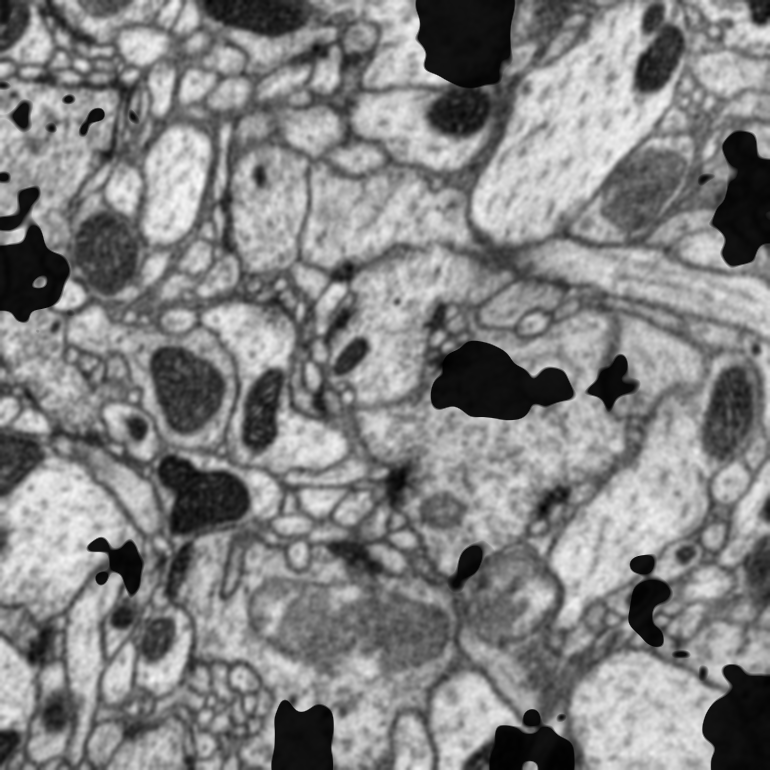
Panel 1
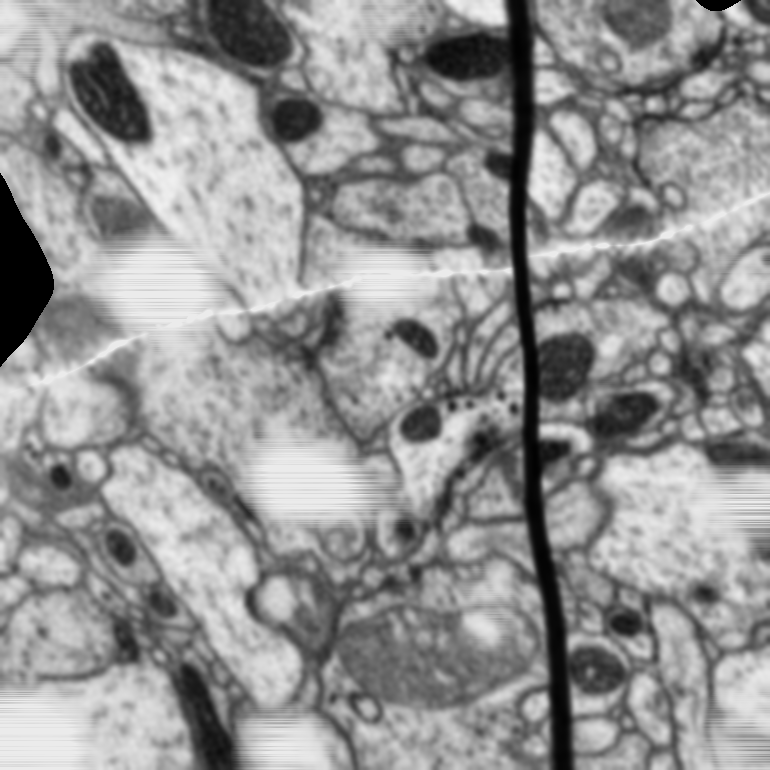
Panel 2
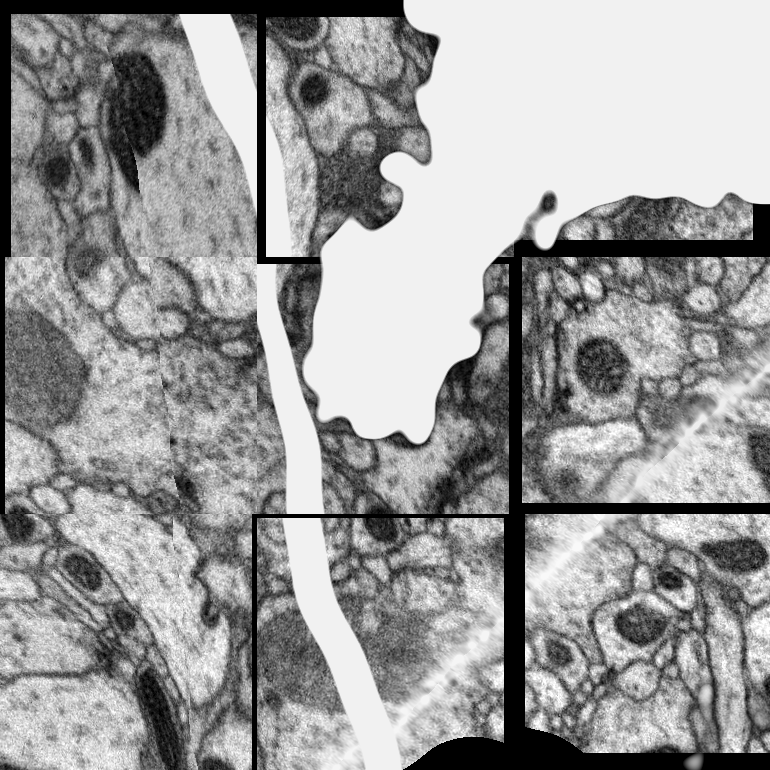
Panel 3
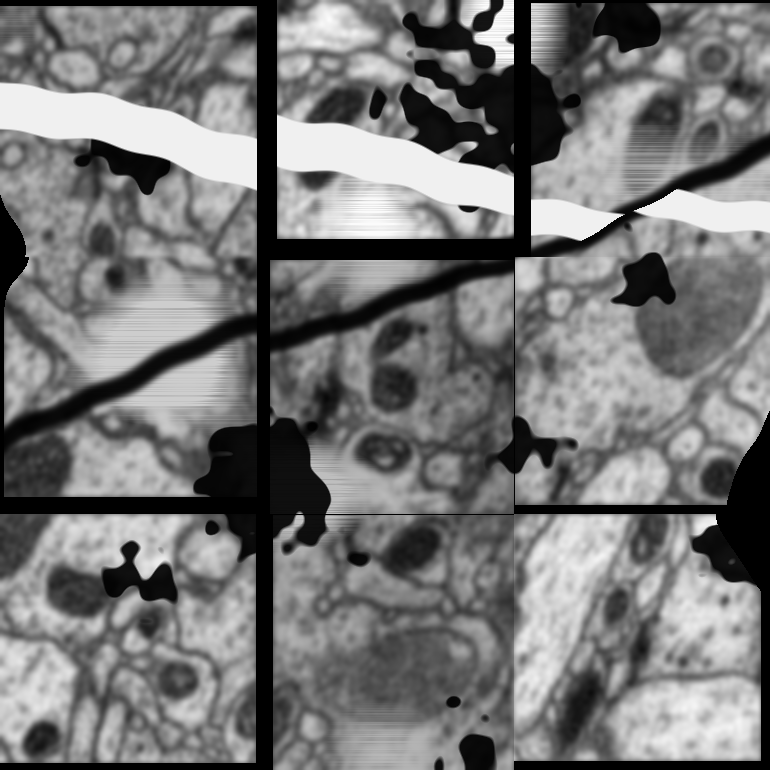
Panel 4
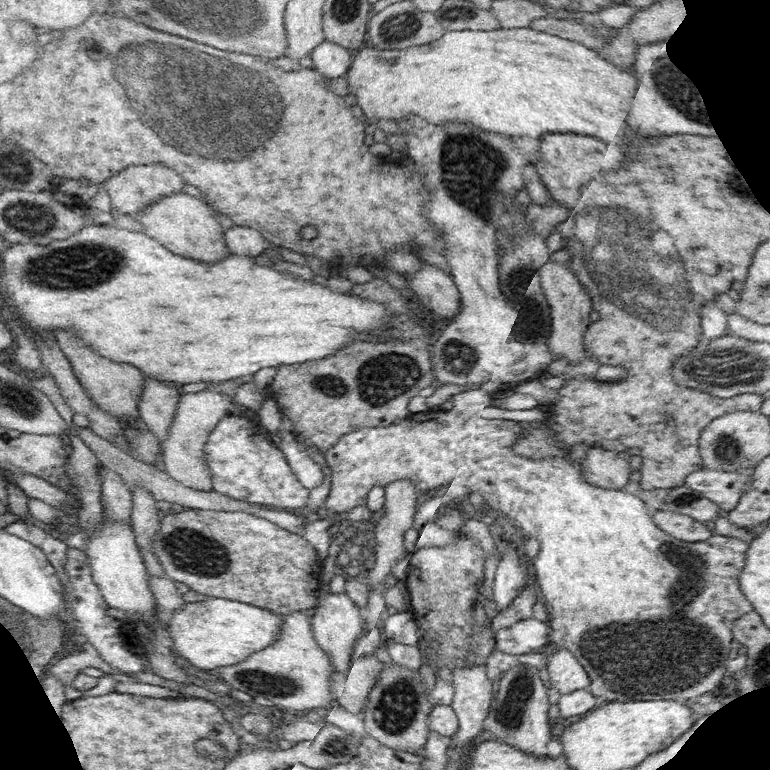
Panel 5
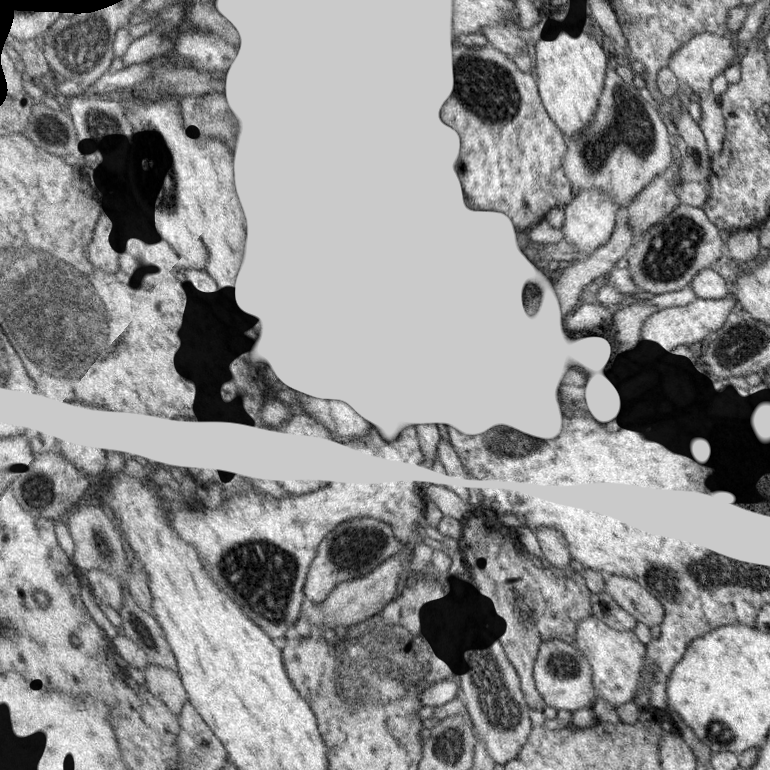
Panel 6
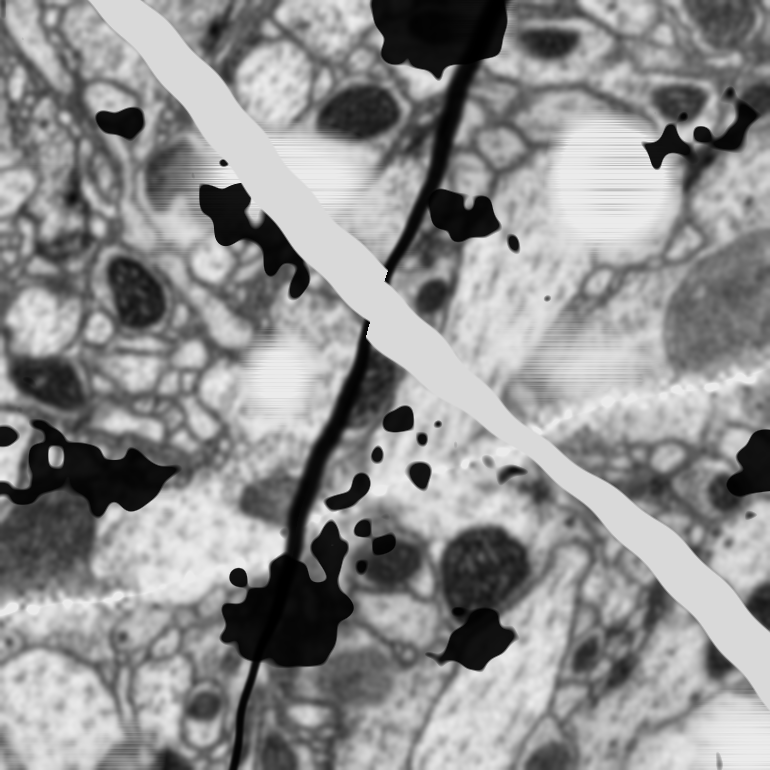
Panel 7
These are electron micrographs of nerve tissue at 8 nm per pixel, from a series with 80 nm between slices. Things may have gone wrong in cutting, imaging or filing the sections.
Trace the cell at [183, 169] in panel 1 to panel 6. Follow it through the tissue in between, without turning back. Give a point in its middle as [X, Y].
[572, 71]

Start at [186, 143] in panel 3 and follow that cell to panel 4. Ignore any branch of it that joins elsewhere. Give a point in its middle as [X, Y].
[593, 191]

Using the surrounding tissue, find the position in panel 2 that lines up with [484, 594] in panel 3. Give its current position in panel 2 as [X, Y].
[508, 593]

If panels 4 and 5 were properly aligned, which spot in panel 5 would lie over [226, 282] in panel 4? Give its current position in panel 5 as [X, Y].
[349, 587]

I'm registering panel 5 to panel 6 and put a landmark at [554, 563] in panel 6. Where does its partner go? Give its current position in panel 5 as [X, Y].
[629, 462]

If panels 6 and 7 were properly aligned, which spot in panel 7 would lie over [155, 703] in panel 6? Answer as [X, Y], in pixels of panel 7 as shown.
[579, 711]

